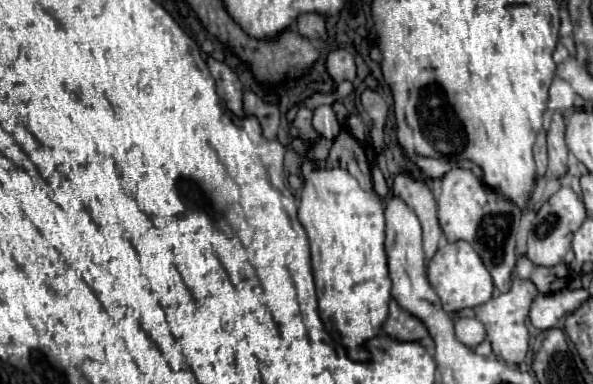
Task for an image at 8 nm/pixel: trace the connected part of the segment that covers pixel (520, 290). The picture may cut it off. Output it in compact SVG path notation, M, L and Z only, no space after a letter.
M514 279L512 289L508 293L502 293L500 297L492 297L488 303L478 305L474 311L474 317L478 317L488 333L488 341L492 343L494 355L506 363L522 363L528 353L528 327L526 327L526 315L530 311L530 305L534 297L538 295L536 285L530 279Z

